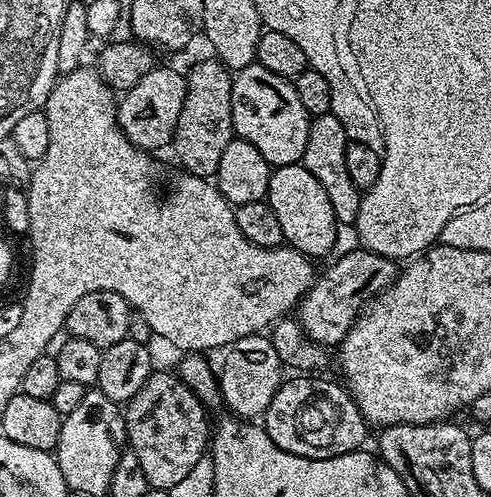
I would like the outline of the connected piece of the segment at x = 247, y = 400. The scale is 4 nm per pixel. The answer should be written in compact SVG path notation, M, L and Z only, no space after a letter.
M262 334L246 335L238 339L224 355L227 356L223 359L223 371L221 367L218 376L219 393L225 407L227 403L226 410L239 417L262 416L269 401L273 401L285 373L270 338Z

